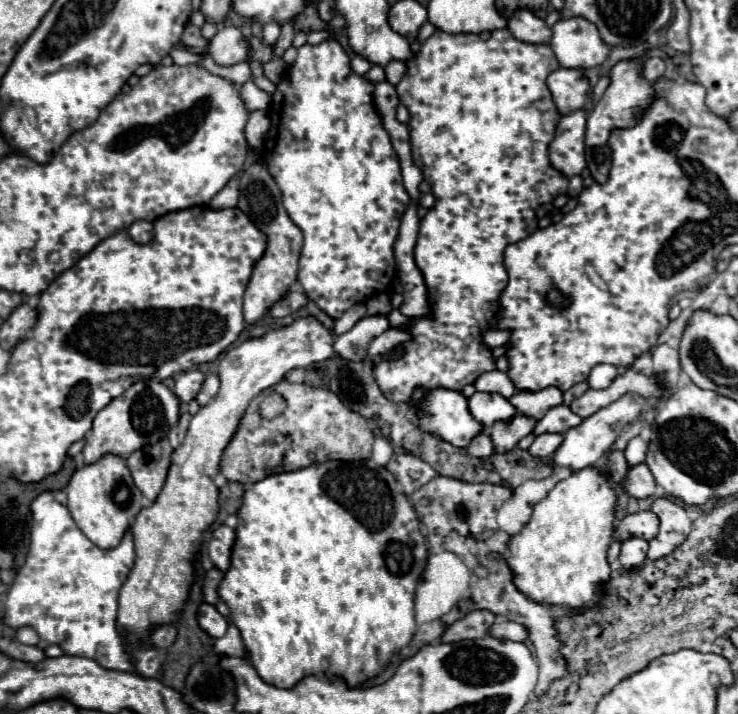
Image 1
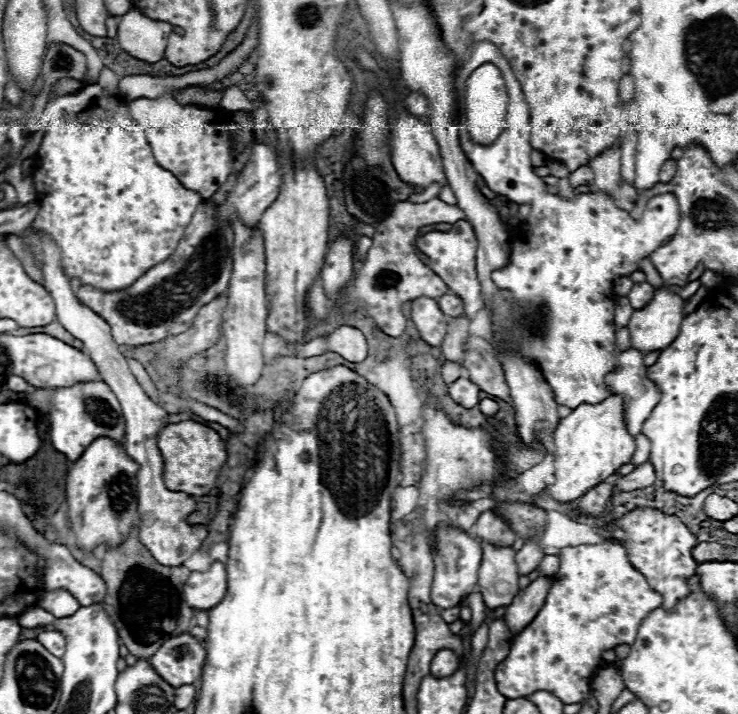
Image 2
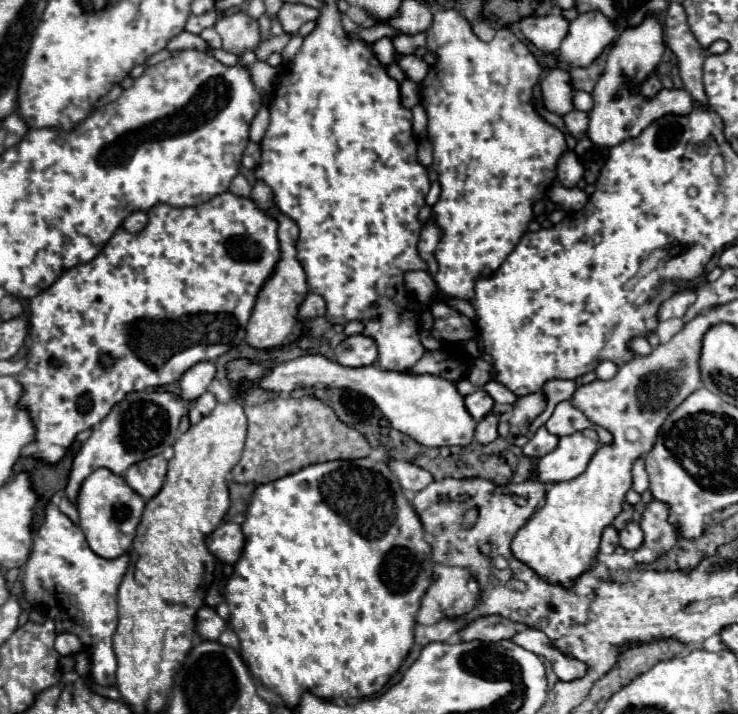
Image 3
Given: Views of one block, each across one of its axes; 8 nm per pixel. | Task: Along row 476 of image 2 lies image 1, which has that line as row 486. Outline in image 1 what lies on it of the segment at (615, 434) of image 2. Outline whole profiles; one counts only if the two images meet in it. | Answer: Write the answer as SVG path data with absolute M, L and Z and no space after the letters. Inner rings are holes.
M584 468L572 474L566 480L560 480L548 496L536 504L530 522L516 534L508 544L508 566L514 574L516 588L538 604L548 606L564 606L572 612L582 614L584 610L596 608L602 600L604 584L610 580L610 564L608 564L608 548L614 540L614 508L616 494L608 486L608 476L602 470Z

